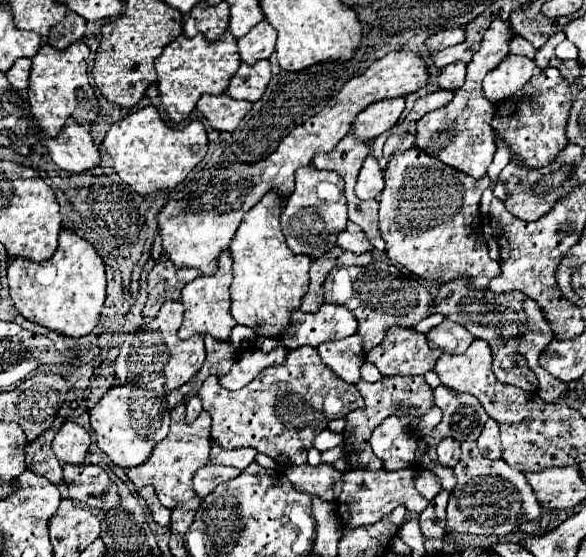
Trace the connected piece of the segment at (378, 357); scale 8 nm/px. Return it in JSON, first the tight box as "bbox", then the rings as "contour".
{"bbox":[367,325,443,377],"contour":[[[391,325],[383,341],[367,353],[367,361],[371,361],[385,377],[423,375],[433,371],[441,353],[443,351],[427,345],[427,335],[409,327]]]}

